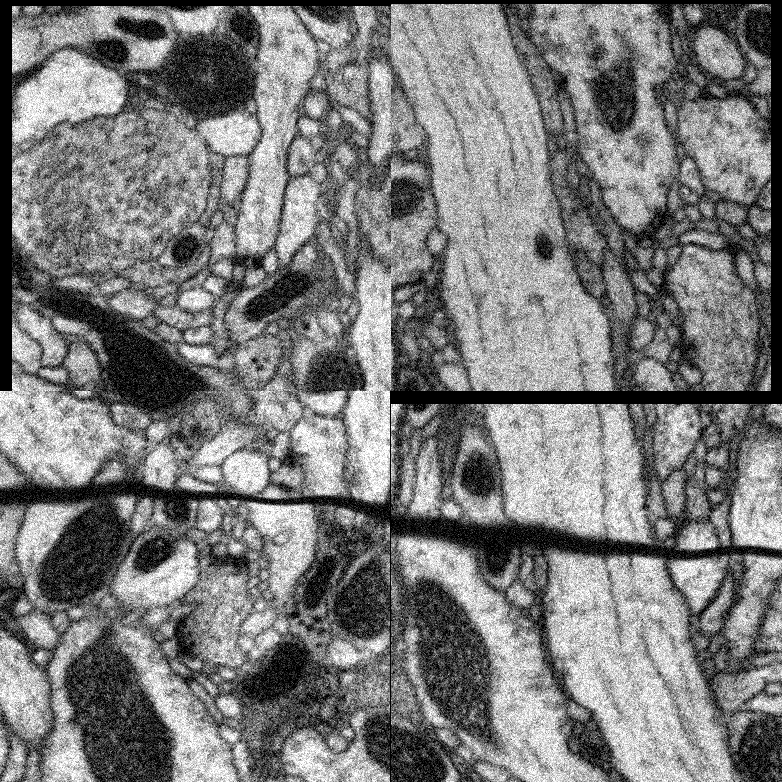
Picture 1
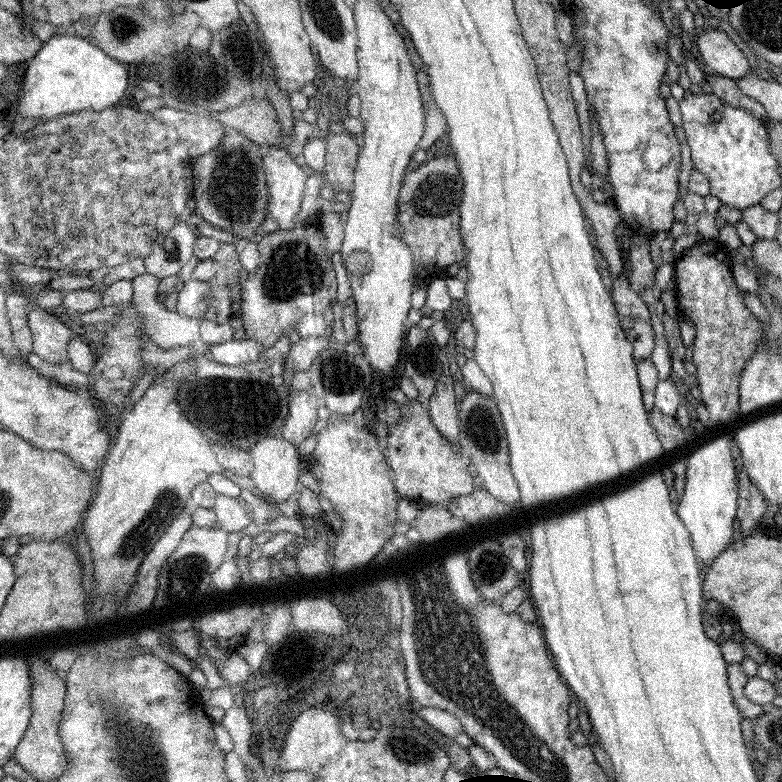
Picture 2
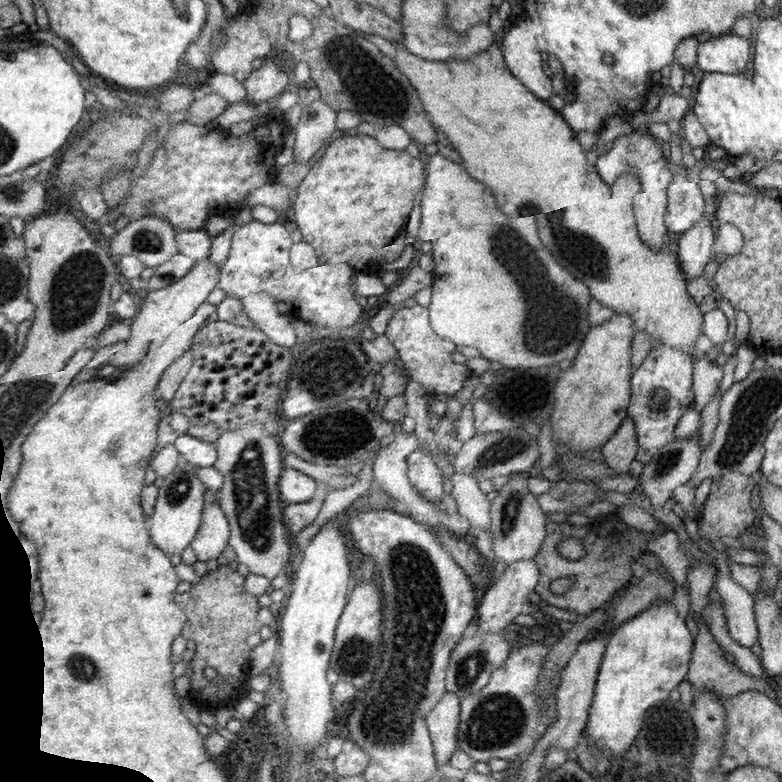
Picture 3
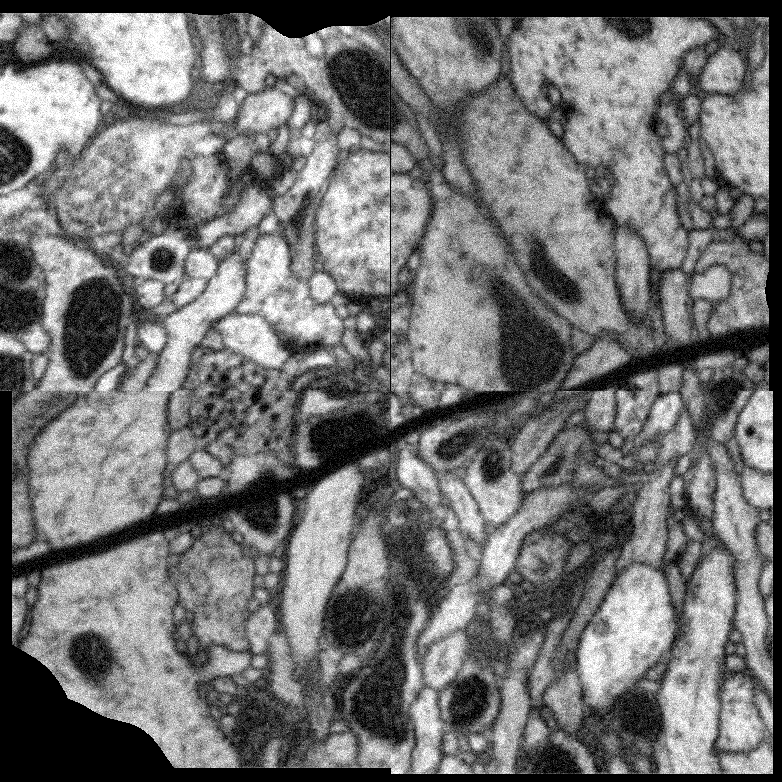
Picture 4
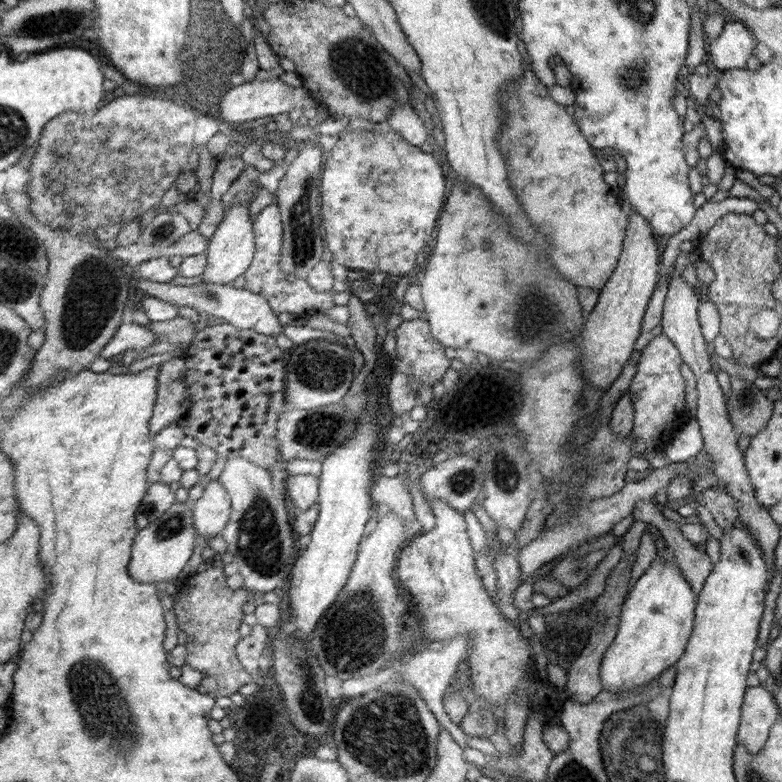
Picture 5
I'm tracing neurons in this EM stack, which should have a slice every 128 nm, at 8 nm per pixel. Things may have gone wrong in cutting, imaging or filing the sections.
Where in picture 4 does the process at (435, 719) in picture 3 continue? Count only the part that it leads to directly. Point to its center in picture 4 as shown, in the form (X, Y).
(428, 758)

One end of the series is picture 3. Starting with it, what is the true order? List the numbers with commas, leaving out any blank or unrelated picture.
3, 4, 5, 1, 2

